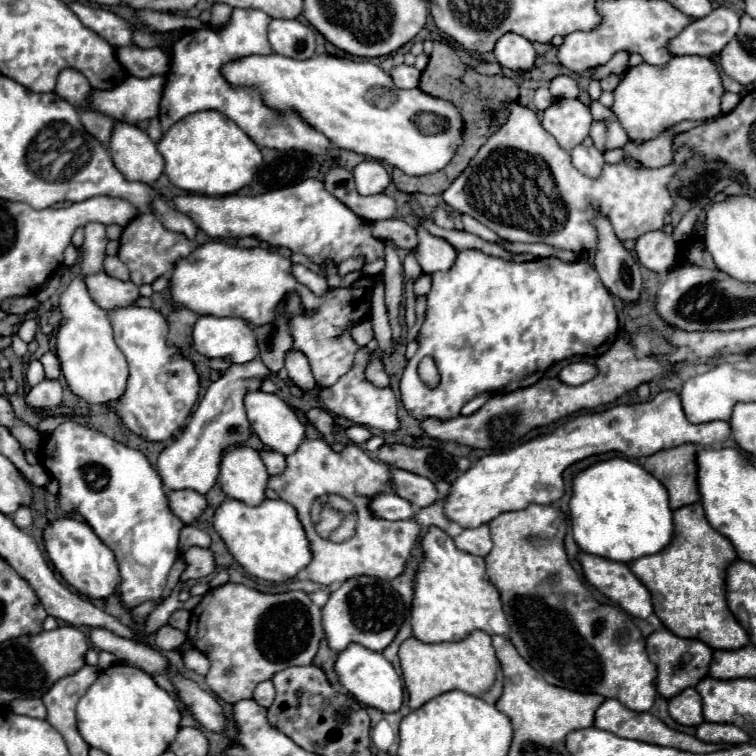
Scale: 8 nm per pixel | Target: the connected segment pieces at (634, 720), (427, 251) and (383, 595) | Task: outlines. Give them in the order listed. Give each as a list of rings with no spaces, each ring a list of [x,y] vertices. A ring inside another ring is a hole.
[[[604,700],[600,704],[600,708],[596,710],[596,716],[594,716],[594,726],[600,728],[600,730],[608,730],[616,736],[622,736],[622,738],[632,738],[632,740],[642,740],[642,742],[648,742],[648,744],[658,744],[658,746],[672,746],[672,748],[678,748],[678,750],[688,750],[688,752],[700,752],[700,754],[706,754],[706,752],[716,752],[720,748],[730,748],[730,746],[720,746],[720,744],[706,744],[706,742],[700,742],[698,738],[694,736],[688,736],[684,732],[678,732],[678,730],[672,730],[668,728],[662,720],[658,720],[656,716],[652,716],[650,712],[632,712],[628,708],[624,708],[618,700]]]
[[[422,224],[416,226],[418,244],[412,250],[416,262],[422,266],[424,274],[432,274],[438,270],[448,270],[456,260],[456,250],[438,236],[432,236]]]
[[[354,576],[342,582],[342,586],[330,594],[330,600],[322,608],[322,626],[334,652],[342,652],[350,642],[358,642],[374,652],[382,652],[394,640],[404,614],[406,608],[402,598],[394,588],[390,588],[388,582],[372,576]]]

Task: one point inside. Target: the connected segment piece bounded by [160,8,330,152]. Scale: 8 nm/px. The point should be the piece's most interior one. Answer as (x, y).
(195, 82)

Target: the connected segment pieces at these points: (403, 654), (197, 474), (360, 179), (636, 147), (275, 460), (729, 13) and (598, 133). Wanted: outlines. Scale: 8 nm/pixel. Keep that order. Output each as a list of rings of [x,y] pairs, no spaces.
[[[474,630],[464,640],[458,642],[438,642],[424,644],[414,636],[404,640],[398,650],[402,678],[408,692],[408,706],[412,710],[420,708],[434,696],[440,696],[448,690],[462,690],[466,694],[478,696],[488,704],[494,704],[502,692],[502,668],[492,648],[492,640],[486,632]]]
[[[254,358],[244,364],[230,364],[222,378],[208,386],[204,400],[202,404],[198,402],[190,422],[184,426],[174,444],[164,448],[158,458],[158,474],[166,490],[194,490],[198,494],[206,494],[216,484],[224,450],[244,444],[250,436],[250,424],[242,400],[248,390],[258,390],[260,382],[268,374],[270,372],[264,368],[264,362]]]
[[[364,160],[354,168],[354,178],[356,178],[356,188],[362,196],[370,194],[380,194],[388,188],[390,176],[382,162],[378,160]]]
[[[664,130],[662,134],[658,134],[652,140],[646,140],[646,142],[628,140],[622,146],[622,150],[626,156],[638,160],[644,166],[660,168],[660,166],[672,162],[672,142],[674,142],[674,134],[670,130]]]
[[[262,450],[260,458],[268,470],[268,474],[280,474],[286,468],[286,458],[280,452],[272,452],[272,450]]]
[[[728,6],[712,10],[706,18],[690,22],[678,36],[668,42],[668,52],[674,56],[718,54],[740,28],[740,14]]]
[[[594,120],[594,122],[592,122],[590,138],[594,140],[594,146],[600,150],[600,148],[602,148],[602,140],[606,138],[606,122],[604,122],[604,120]]]

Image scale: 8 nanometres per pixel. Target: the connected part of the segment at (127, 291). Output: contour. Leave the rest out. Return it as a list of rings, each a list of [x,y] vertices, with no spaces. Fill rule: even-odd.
[[[104,270],[98,274],[86,276],[84,282],[88,286],[92,300],[106,312],[110,312],[116,306],[130,306],[140,296],[136,284],[132,284],[130,280],[128,282],[116,280],[108,276]]]

